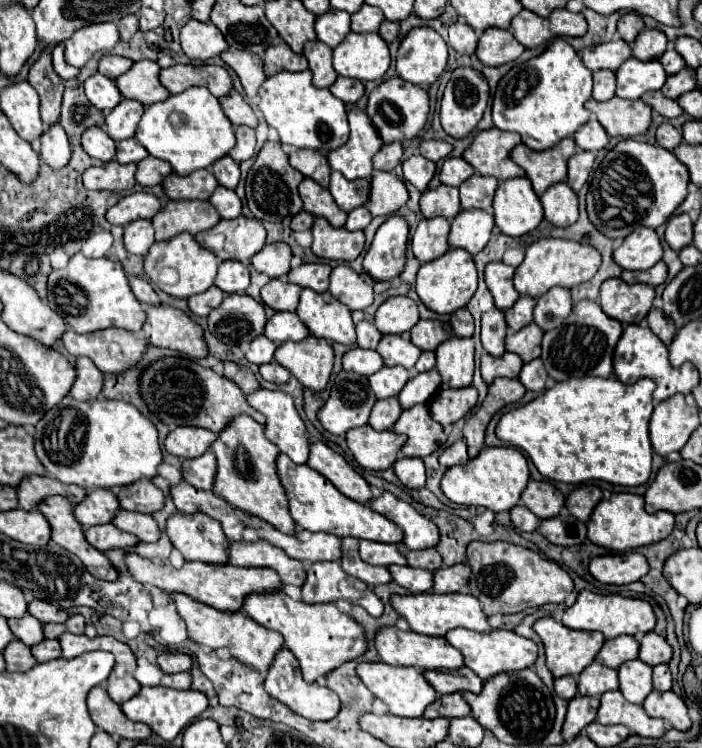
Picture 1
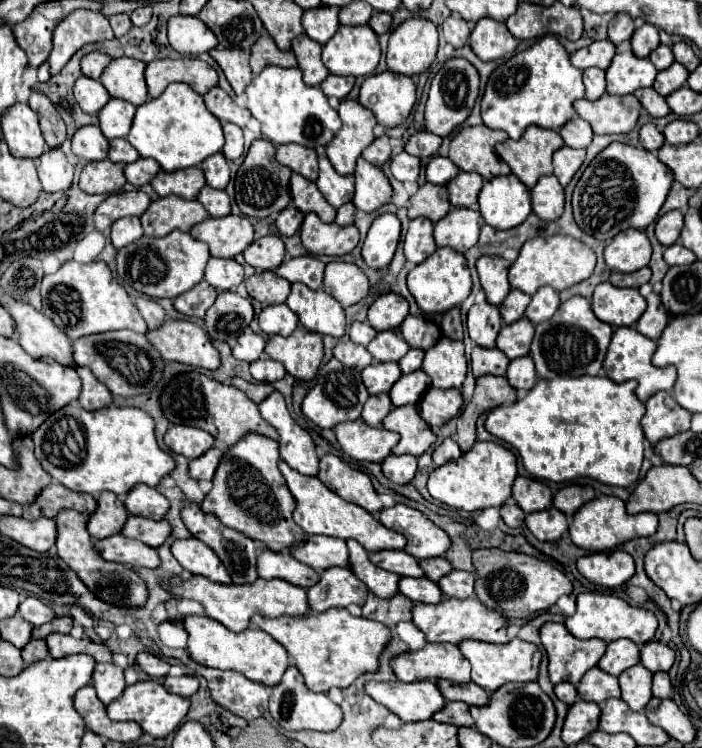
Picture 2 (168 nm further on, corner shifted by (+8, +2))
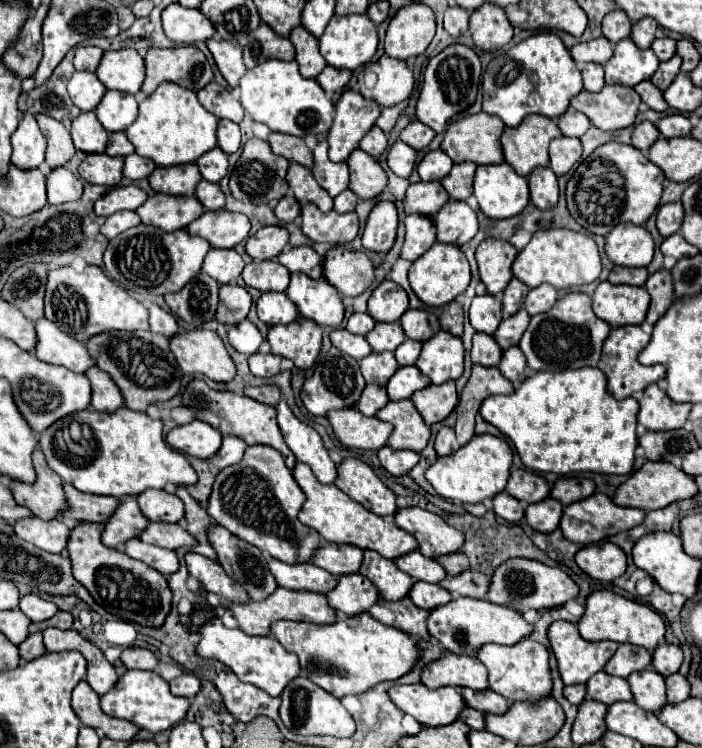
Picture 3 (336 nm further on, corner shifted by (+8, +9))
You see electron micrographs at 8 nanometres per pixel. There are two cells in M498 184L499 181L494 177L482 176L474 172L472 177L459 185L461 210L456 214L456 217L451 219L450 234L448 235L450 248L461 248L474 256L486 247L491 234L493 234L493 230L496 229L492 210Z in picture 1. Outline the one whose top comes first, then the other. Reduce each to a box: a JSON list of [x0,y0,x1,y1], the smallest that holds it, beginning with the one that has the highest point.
[[459,172,499,212],[448,209,495,256]]

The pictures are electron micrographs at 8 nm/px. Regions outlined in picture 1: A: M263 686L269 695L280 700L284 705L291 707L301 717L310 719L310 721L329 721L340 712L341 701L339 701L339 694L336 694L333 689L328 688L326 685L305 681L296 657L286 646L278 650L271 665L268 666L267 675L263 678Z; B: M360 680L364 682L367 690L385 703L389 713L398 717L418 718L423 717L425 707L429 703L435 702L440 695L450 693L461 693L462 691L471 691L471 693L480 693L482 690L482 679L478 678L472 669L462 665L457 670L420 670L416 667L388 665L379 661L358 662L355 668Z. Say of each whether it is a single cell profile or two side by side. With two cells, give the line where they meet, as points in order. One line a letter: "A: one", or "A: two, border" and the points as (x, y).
A: one
B: two, border (423, 670), (421, 675), (438, 696)

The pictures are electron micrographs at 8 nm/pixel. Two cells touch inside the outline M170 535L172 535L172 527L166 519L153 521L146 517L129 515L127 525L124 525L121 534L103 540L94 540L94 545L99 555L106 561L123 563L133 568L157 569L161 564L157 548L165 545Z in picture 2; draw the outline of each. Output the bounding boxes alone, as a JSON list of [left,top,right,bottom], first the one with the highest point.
[[121,515,172,548],[94,534,161,569]]

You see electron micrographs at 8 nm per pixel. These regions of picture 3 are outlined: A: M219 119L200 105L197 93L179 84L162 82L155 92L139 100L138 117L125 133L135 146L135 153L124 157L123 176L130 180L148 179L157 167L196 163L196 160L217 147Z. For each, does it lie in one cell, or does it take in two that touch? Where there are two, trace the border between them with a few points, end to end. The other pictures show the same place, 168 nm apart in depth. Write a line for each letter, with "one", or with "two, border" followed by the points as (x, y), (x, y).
A: two, border (134, 153), (149, 157), (157, 166)

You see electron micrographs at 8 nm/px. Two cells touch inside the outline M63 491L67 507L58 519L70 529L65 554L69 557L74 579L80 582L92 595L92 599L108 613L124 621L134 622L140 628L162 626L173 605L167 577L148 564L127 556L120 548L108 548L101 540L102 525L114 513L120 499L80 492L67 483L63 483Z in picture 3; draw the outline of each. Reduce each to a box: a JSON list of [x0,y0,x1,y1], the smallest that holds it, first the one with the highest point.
[[58,483,120,529],[65,522,173,628]]

